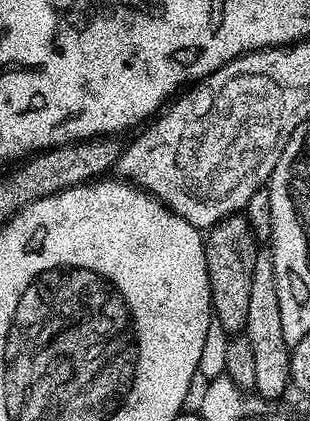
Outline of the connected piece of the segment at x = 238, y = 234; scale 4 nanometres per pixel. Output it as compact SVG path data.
M232 221L222 224L208 236L205 256L216 326L221 327L227 337L244 337L247 333L247 320L251 317L251 289L255 286L259 248L251 241L251 233L245 228L244 222Z

